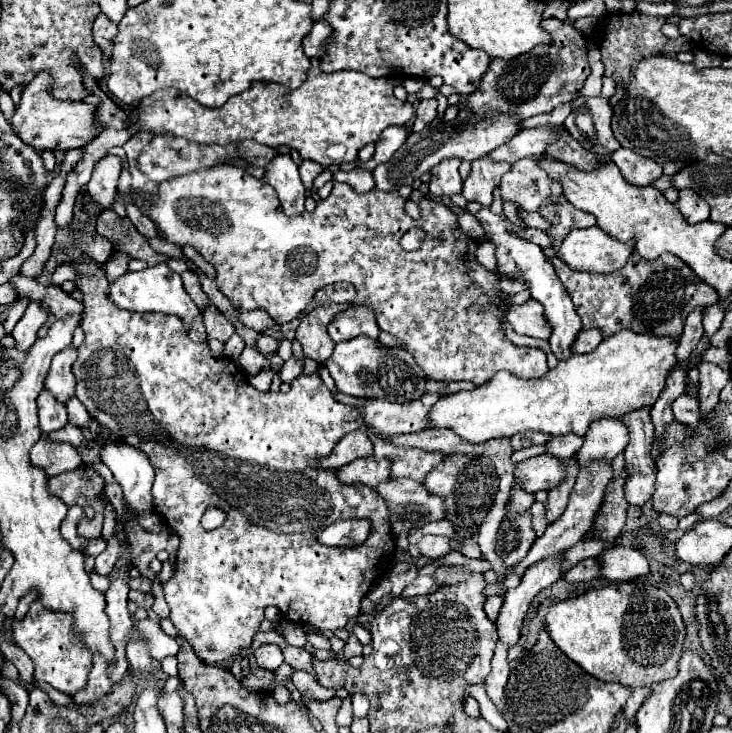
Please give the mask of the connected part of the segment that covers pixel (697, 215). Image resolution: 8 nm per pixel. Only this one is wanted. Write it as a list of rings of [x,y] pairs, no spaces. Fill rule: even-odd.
[[[679,191],[677,209],[689,223],[701,223],[709,219],[709,205],[699,195],[693,195],[693,191]]]

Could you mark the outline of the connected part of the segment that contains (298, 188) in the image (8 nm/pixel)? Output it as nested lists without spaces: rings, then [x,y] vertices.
[[[277,155],[277,159],[265,167],[263,181],[277,191],[285,215],[301,215],[305,211],[305,187],[291,155]]]

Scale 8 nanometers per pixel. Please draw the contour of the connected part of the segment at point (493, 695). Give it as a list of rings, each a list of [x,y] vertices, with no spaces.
[[[497,643],[495,647],[495,655],[491,659],[491,673],[487,675],[487,695],[489,699],[497,705],[497,709],[501,711],[503,707],[503,691],[507,685],[507,677],[509,677],[509,663],[507,663],[507,651],[509,647],[505,647],[505,643]]]

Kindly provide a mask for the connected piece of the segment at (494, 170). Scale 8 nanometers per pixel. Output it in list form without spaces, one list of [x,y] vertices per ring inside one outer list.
[[[489,155],[475,159],[471,163],[471,175],[463,183],[463,197],[471,201],[479,201],[481,205],[491,205],[491,193],[501,183],[505,171],[509,171],[509,163],[493,163]]]

